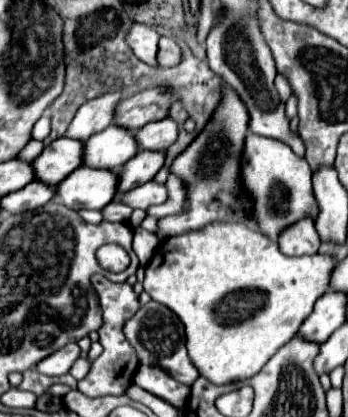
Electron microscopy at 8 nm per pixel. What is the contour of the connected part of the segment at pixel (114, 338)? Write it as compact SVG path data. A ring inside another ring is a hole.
M94 275L92 285L94 285L94 289L98 293L98 301L100 301L100 307L102 307L102 327L98 329L98 335L100 335L100 343L102 343L104 351L92 363L90 373L78 383L78 389L88 397L122 395L124 389L132 383L132 375L134 375L134 371L138 367L136 351L128 345L128 341L126 341L124 333L122 333L124 321L130 319L136 313L136 309L140 307L138 295L132 291L132 287L128 283L112 283L104 275Z

